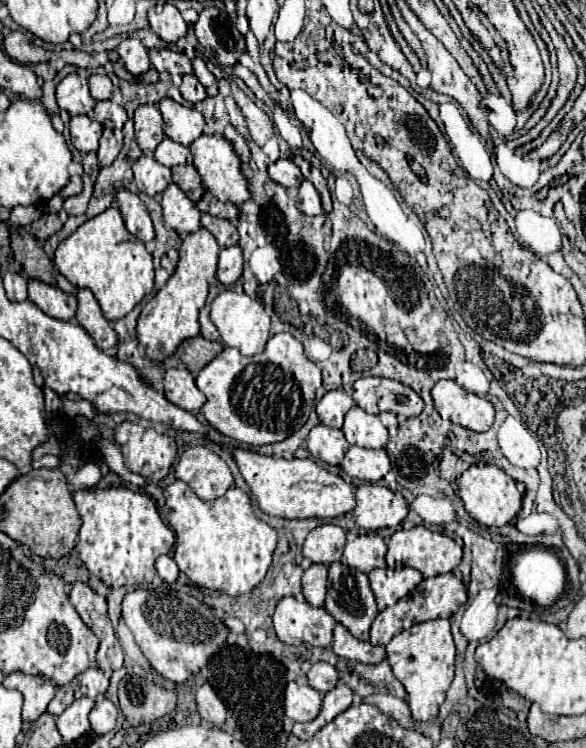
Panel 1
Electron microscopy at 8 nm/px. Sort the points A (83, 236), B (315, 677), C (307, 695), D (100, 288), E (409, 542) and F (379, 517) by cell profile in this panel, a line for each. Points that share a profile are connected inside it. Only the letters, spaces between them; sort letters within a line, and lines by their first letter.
A D
B
C
E
F

